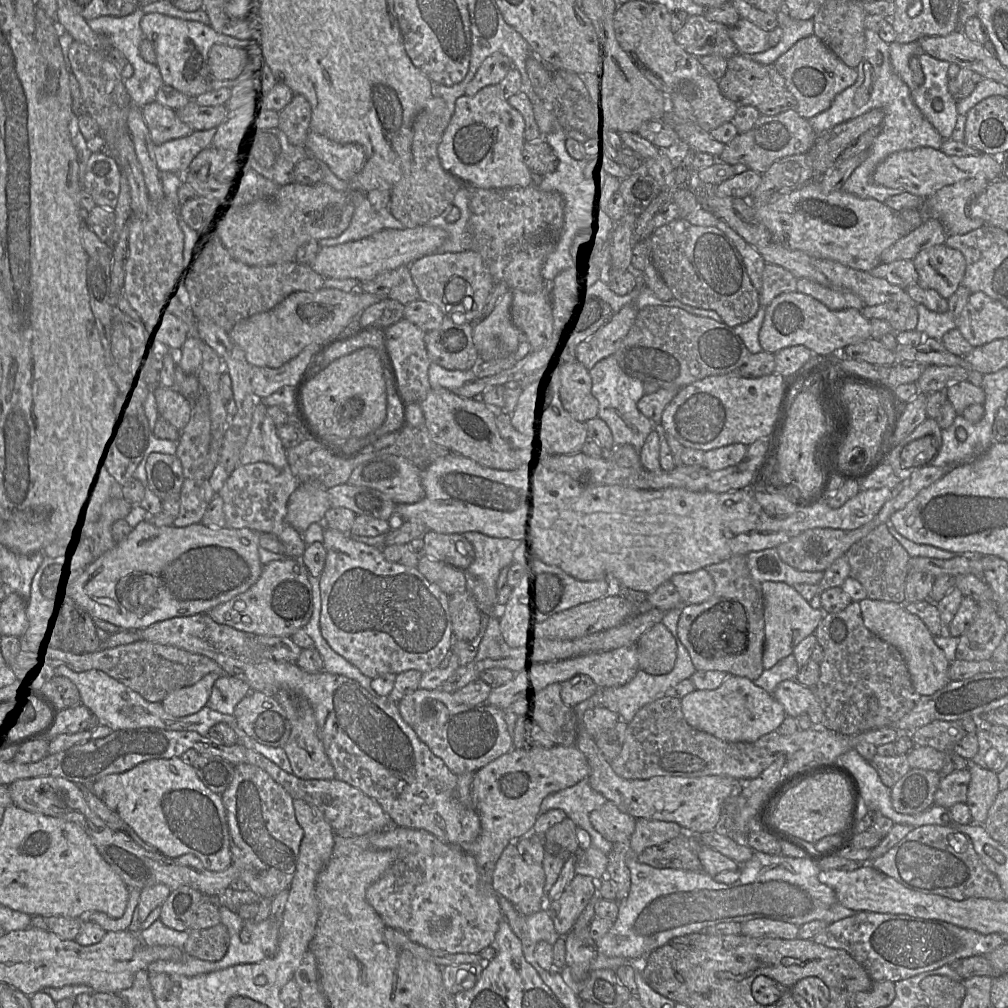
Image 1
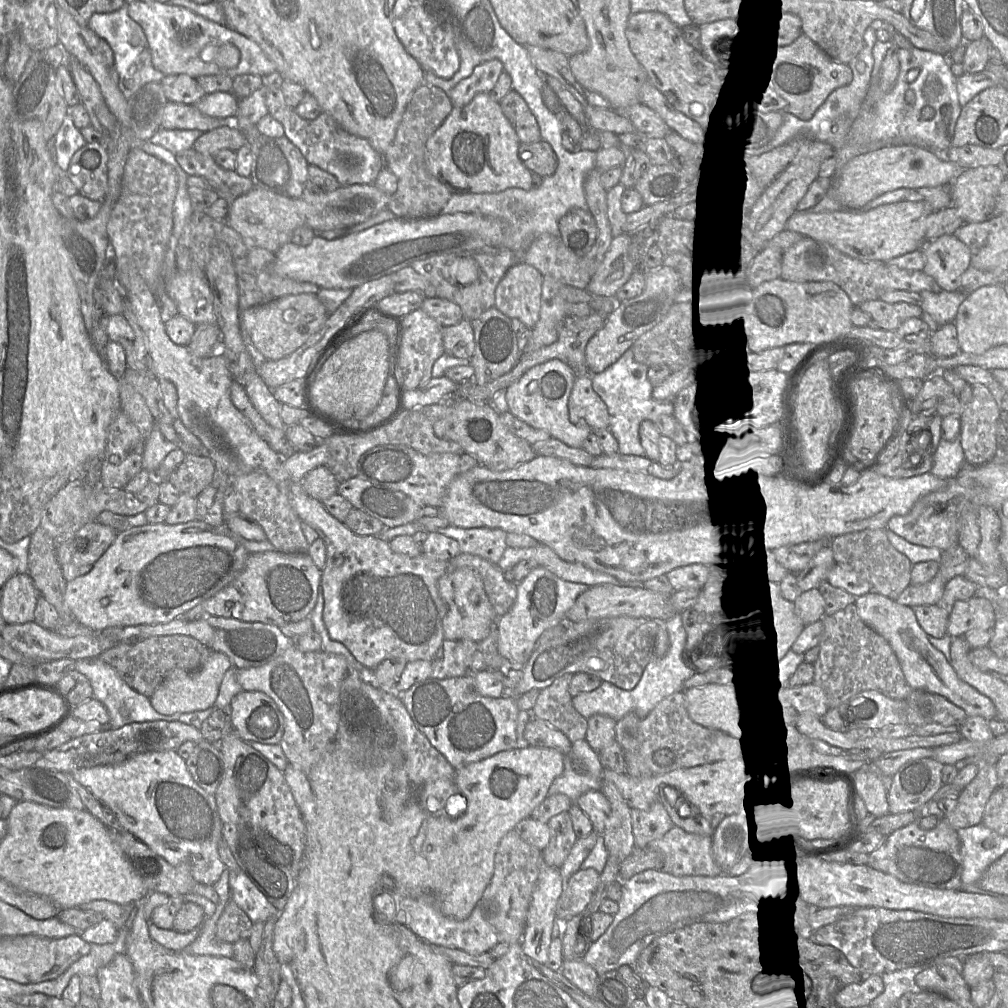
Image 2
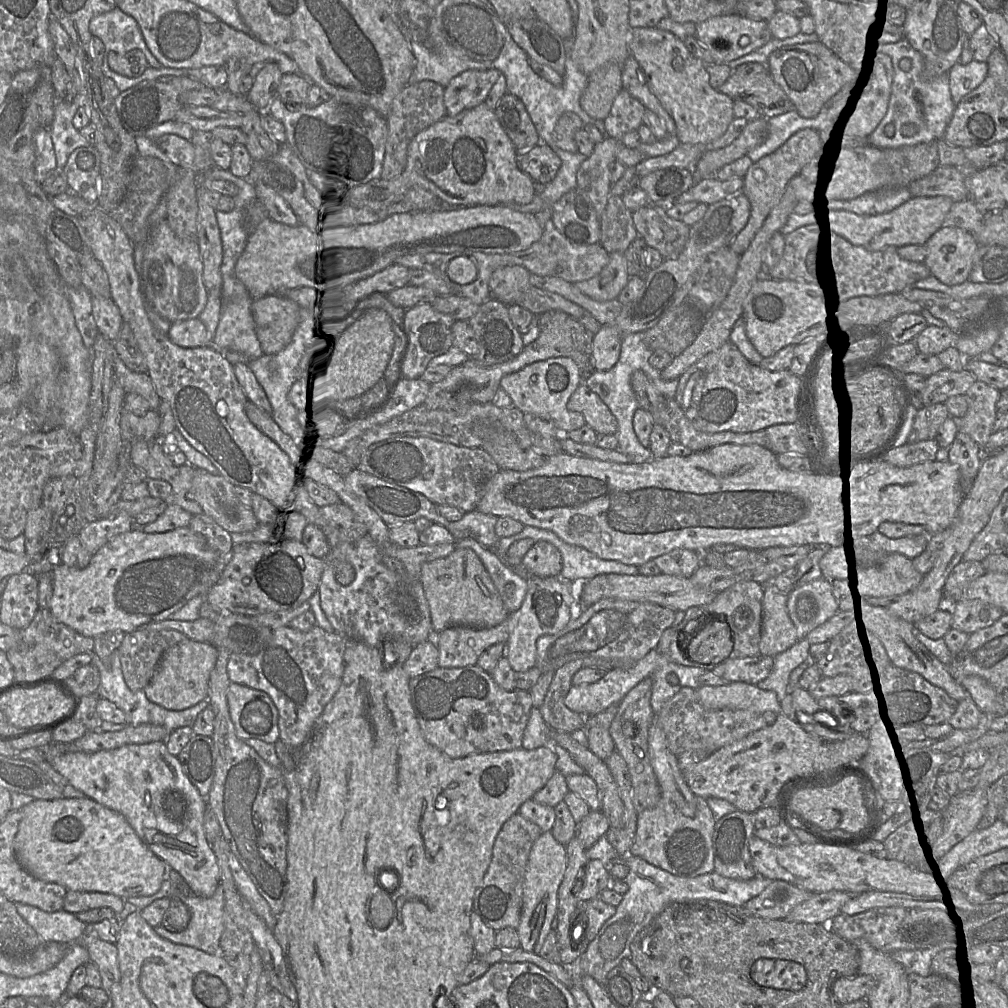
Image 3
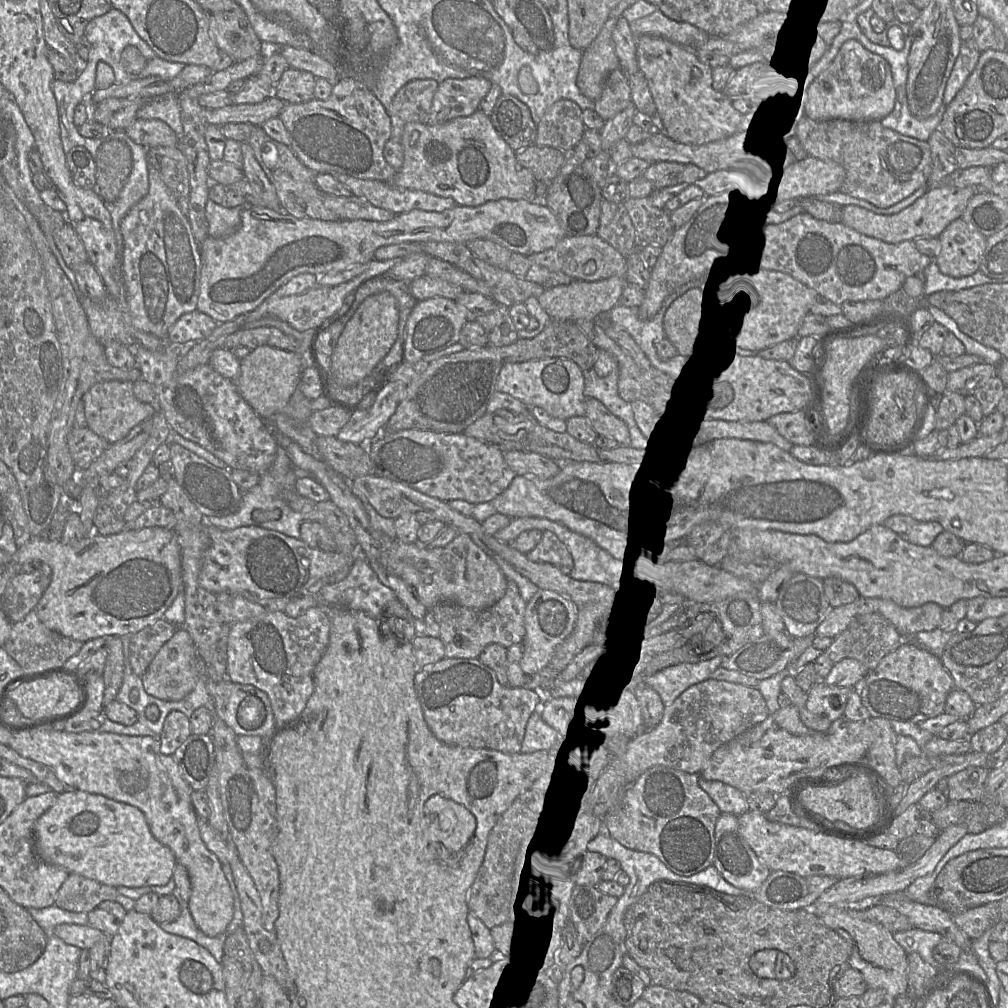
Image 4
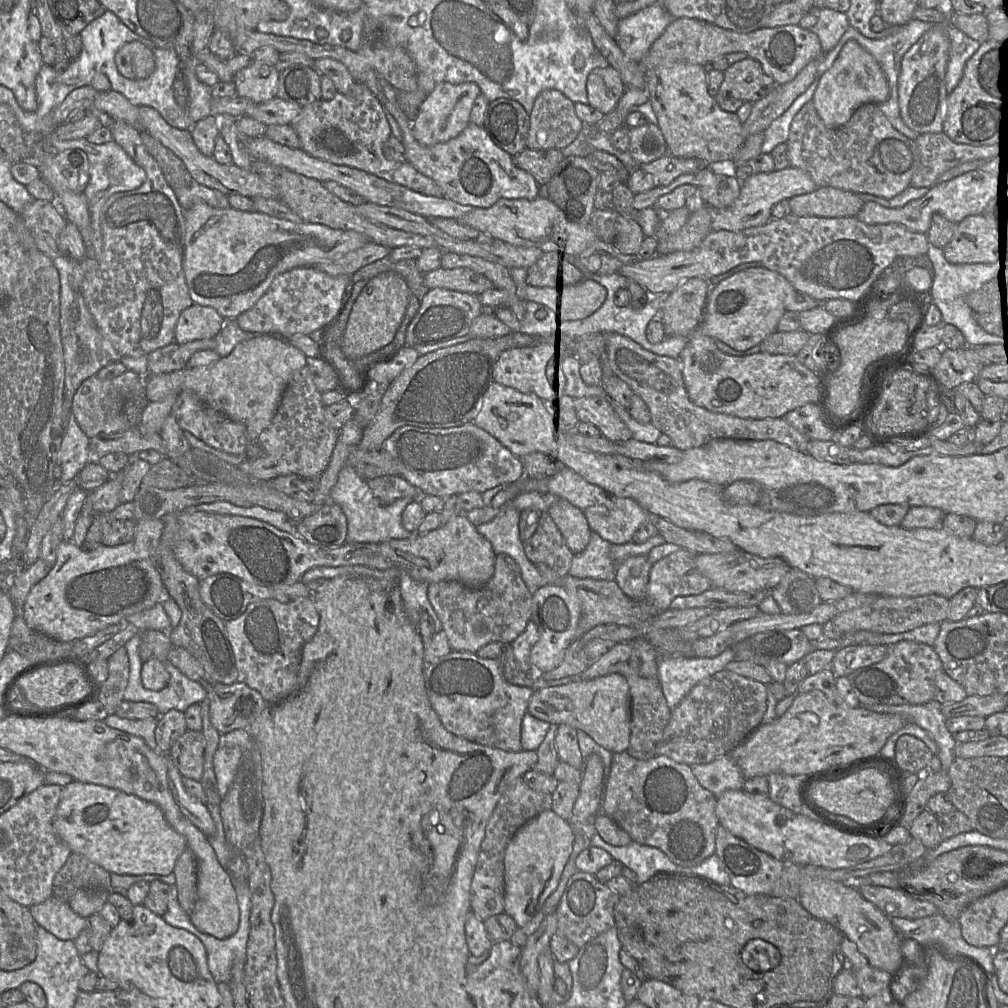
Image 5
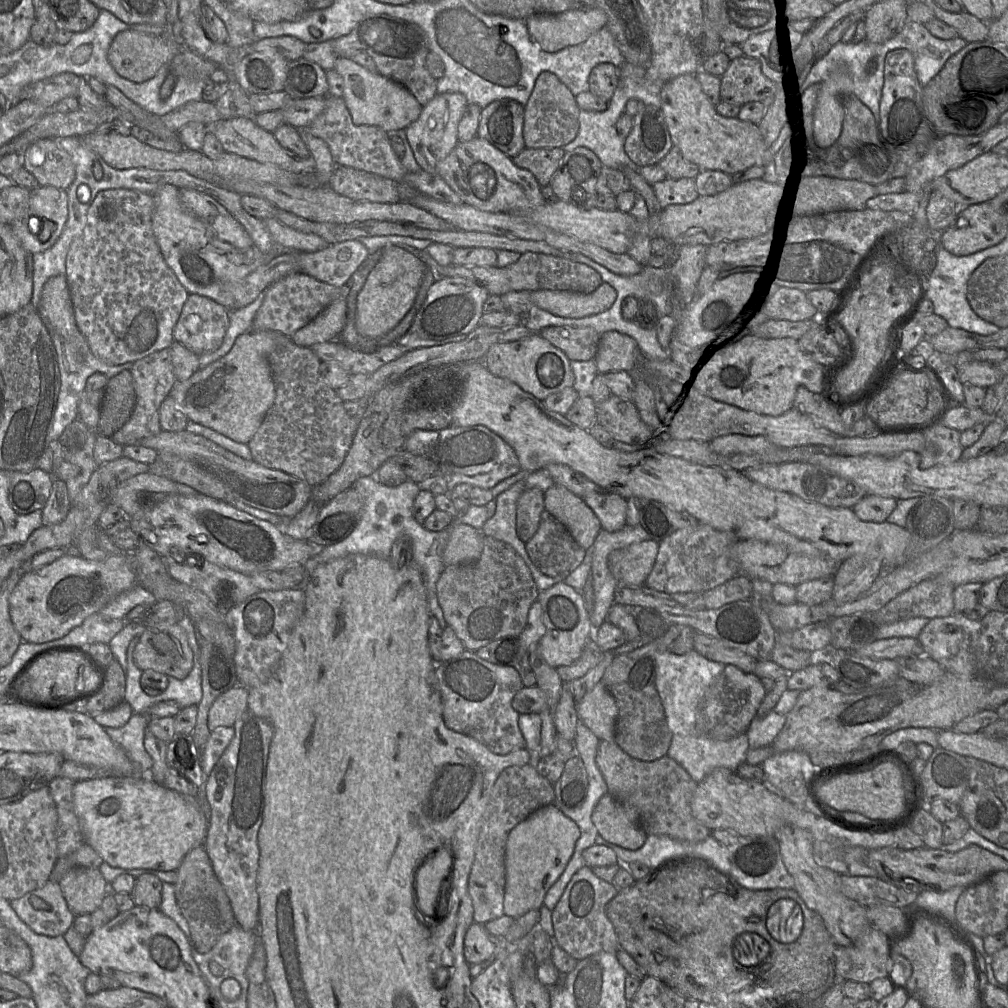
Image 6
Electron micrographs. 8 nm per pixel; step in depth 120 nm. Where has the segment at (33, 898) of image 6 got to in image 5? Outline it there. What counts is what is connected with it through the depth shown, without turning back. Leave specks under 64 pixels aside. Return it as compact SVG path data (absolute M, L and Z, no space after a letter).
M54 896L28 909L37 926L62 941L74 941L87 928L87 919L75 914L67 902Z

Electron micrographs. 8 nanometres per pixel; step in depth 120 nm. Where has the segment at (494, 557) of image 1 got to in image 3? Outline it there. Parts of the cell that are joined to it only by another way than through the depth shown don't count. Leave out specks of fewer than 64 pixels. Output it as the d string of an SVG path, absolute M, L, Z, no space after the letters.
M478 510L464 514L461 520L447 523L445 528L456 540L474 539L483 547L496 549L499 537L495 533L495 524L498 518Z

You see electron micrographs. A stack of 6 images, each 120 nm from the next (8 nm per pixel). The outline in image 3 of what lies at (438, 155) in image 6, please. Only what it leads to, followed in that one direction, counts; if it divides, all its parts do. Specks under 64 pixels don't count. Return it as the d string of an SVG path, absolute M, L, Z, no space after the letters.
M497 69L467 70L451 79L444 89L446 116L454 117L484 103L501 74Z

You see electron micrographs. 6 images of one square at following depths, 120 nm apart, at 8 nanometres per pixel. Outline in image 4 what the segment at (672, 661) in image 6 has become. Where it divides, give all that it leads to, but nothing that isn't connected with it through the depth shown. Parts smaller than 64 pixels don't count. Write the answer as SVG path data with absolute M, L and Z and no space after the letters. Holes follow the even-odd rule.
M718 655L709 660L659 669L651 674L651 686L660 696L664 707L670 706L690 686L710 678L725 658ZM698 779L699 786L716 803L722 813L732 813L737 816L748 811L745 794L735 787L720 781Z

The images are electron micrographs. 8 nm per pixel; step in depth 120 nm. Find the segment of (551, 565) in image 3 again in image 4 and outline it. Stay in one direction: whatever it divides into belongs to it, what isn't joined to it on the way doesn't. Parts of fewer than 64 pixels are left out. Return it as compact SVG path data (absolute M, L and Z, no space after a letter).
M542 531L539 543L525 555L531 561L551 563L567 575L573 567L573 559L569 550L551 531Z

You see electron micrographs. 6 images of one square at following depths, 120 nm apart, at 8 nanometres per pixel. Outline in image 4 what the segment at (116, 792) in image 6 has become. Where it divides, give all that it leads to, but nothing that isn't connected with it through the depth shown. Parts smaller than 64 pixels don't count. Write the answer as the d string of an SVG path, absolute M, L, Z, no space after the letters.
M80 790L58 794L55 803L37 819L34 847L43 862L114 888L163 886L172 878L177 863L172 850L154 837L140 809Z

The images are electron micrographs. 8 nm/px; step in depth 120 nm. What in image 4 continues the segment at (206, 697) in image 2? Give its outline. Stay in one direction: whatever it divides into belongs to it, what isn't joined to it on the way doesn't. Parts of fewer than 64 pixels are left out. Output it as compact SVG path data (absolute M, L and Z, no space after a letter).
M177 628L174 636L157 652L141 678L147 694L164 701L179 701L205 677L205 662L199 656L191 635L183 628Z

